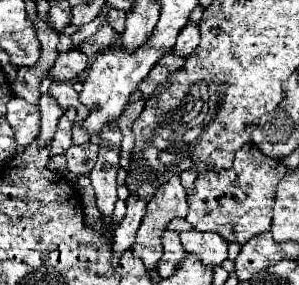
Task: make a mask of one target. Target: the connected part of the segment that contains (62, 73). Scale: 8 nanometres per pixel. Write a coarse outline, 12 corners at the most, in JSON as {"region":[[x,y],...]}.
{"region":[[79,50],[57,56],[47,72],[53,82],[65,82],[89,66]]}

